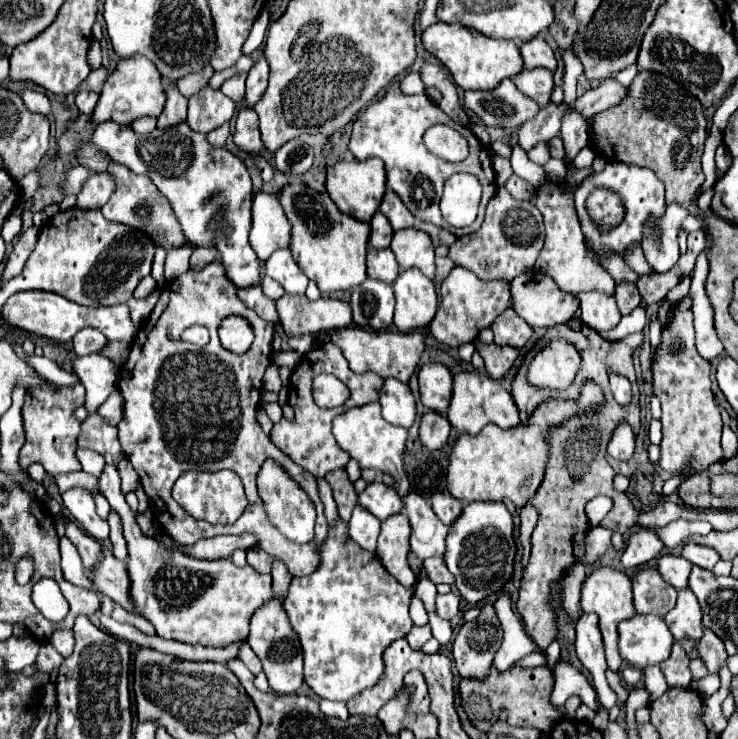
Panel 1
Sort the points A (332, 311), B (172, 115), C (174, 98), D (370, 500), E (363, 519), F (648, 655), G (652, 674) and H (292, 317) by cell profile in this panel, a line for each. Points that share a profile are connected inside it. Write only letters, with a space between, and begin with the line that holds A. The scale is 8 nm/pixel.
A H
B C
D
E
F
G

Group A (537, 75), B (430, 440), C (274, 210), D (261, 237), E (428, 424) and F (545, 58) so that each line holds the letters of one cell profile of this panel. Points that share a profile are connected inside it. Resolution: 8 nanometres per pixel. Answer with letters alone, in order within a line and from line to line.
A
B E
C D
F

